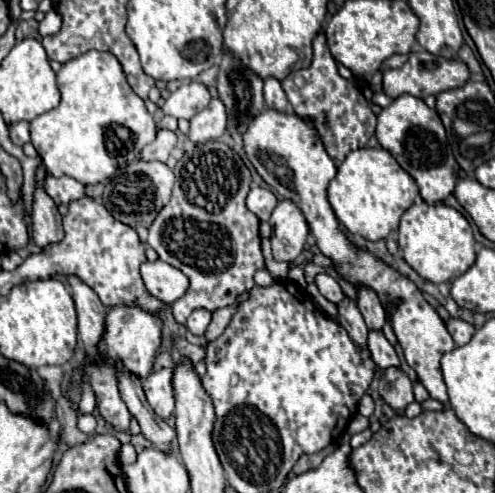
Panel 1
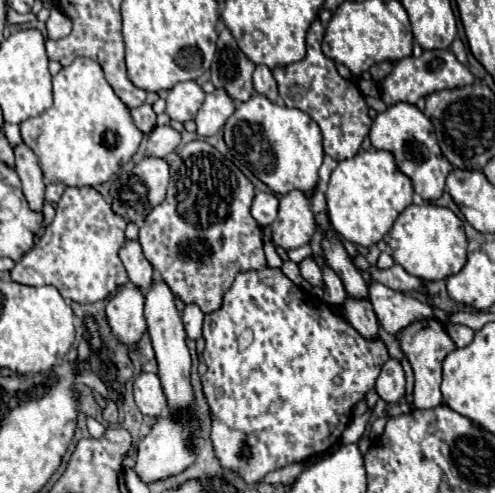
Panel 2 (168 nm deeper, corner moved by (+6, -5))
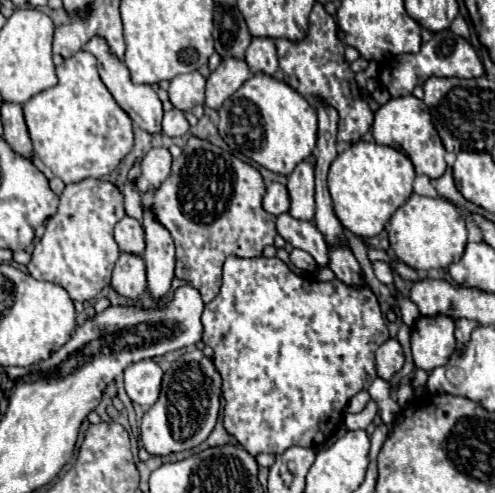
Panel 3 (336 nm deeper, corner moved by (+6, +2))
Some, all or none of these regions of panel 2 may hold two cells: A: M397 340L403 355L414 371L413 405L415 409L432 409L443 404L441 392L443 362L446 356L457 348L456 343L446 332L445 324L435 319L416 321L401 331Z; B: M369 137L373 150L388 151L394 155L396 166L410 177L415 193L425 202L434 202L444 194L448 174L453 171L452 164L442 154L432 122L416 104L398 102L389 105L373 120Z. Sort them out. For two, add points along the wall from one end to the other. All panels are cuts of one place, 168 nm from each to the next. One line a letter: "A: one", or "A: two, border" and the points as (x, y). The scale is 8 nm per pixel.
A: one
B: one

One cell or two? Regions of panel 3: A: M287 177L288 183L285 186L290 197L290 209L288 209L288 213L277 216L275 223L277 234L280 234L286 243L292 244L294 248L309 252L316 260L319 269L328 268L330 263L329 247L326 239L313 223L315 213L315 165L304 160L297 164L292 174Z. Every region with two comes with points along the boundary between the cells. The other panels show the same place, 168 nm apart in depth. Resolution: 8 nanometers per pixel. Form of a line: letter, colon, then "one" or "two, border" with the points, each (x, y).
A: two, border (286, 213), (289, 213), (296, 219), (312, 221)

